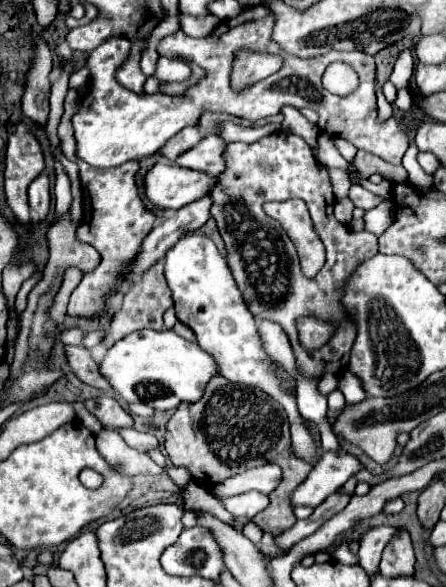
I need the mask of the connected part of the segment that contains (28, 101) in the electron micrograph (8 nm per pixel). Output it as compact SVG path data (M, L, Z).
M37 39L35 63L27 75L27 85L25 85L25 95L23 95L21 107L23 107L23 113L39 125L45 125L47 115L49 115L49 95L51 95L49 73L51 73L51 67L53 67L53 61L51 61L49 47L43 39Z

